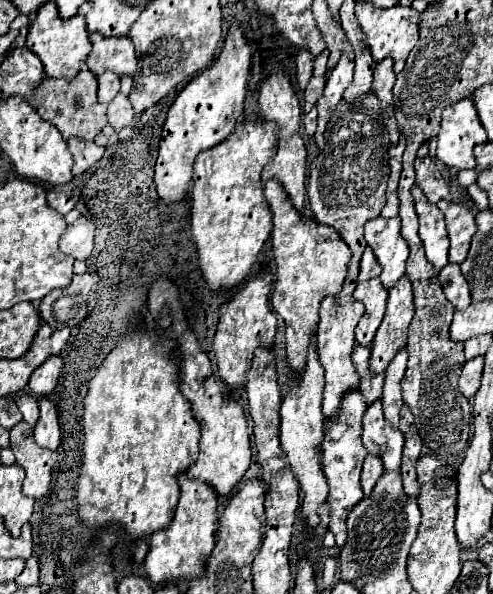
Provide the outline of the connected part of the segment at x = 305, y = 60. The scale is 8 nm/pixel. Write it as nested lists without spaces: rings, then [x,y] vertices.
[[[300,51],[298,59],[296,59],[296,79],[298,79],[298,87],[306,89],[310,77],[312,77],[312,69],[314,69],[314,57],[308,51]]]

